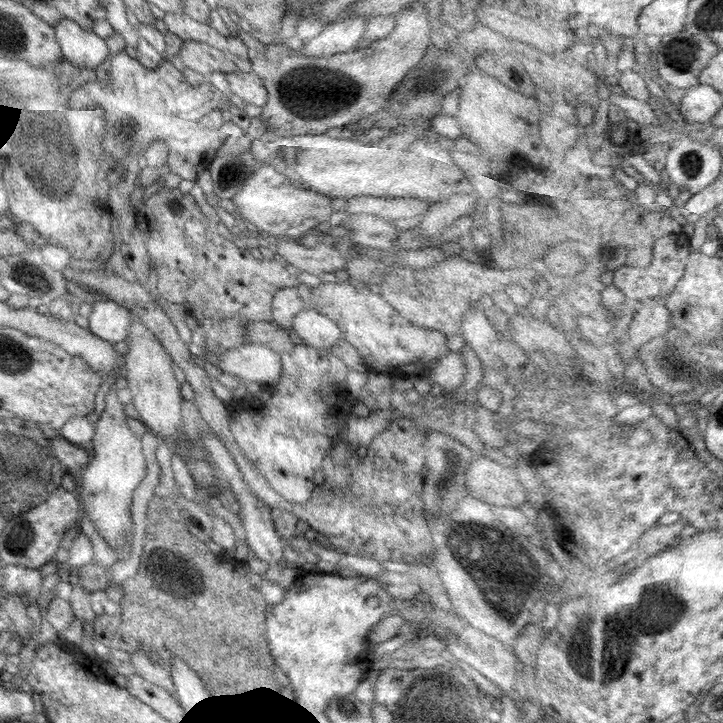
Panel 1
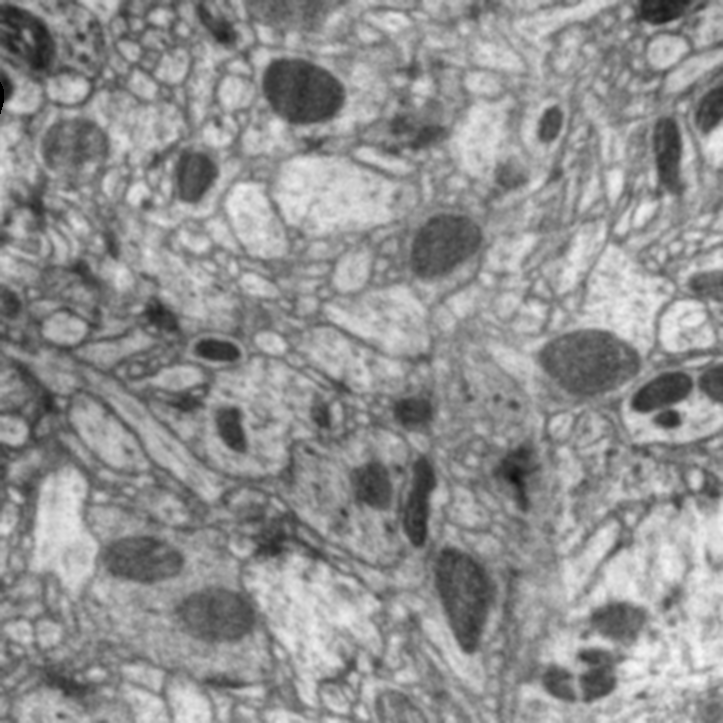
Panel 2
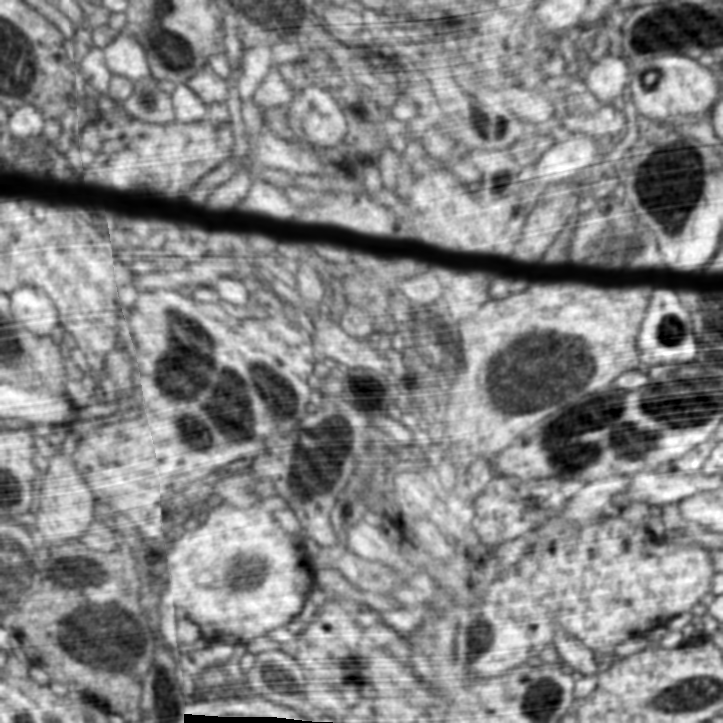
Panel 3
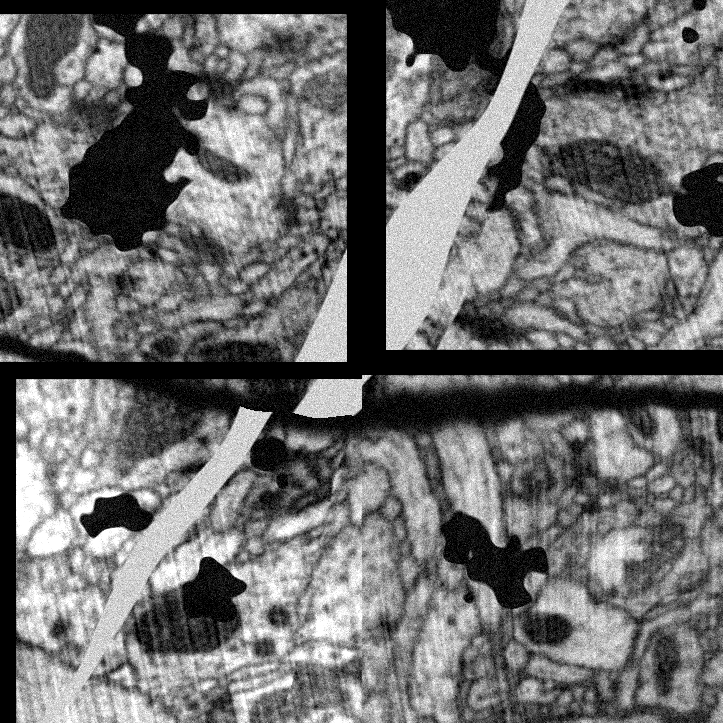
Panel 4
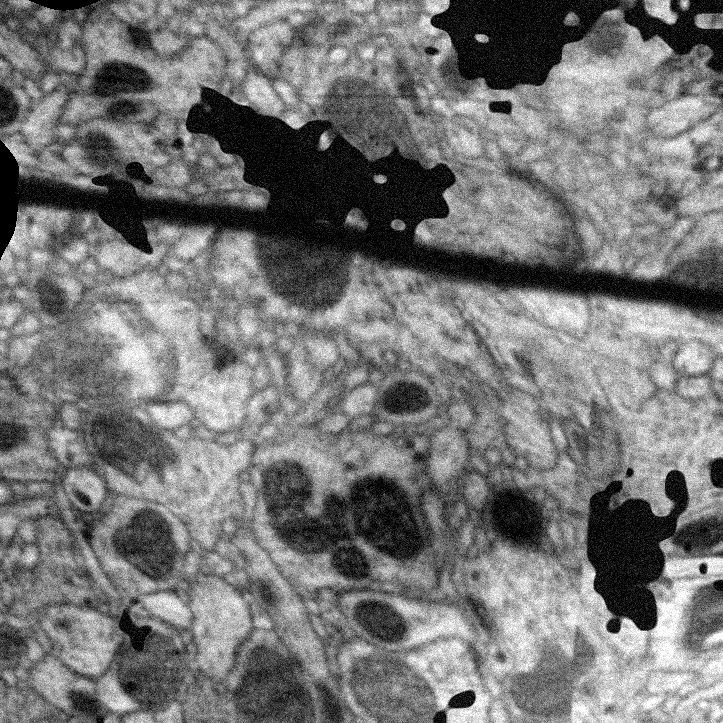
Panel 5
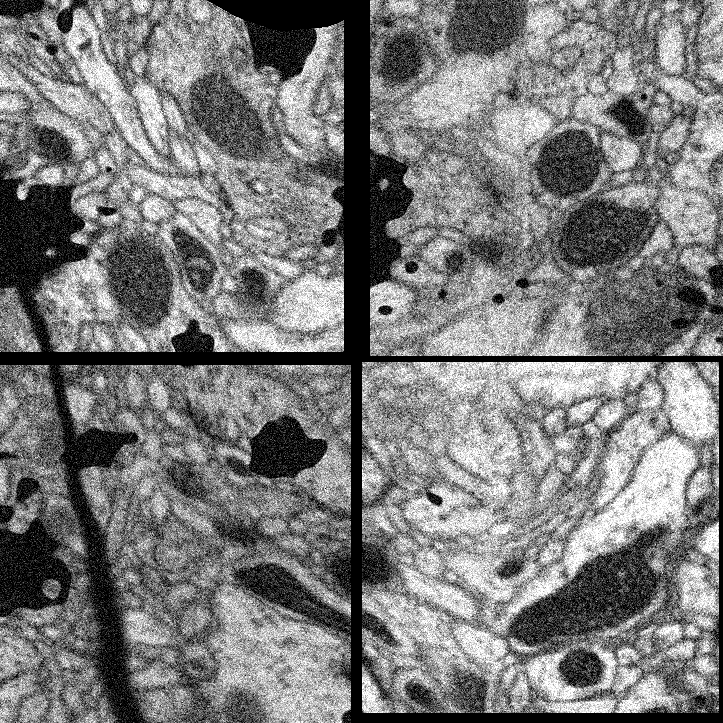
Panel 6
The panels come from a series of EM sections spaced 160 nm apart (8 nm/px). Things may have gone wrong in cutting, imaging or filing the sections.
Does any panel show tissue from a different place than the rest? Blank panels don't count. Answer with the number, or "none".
4

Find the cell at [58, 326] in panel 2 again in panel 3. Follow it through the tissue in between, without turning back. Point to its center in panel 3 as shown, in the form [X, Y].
[36, 312]

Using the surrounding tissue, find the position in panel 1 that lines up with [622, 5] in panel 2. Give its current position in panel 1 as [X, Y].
[647, 47]

